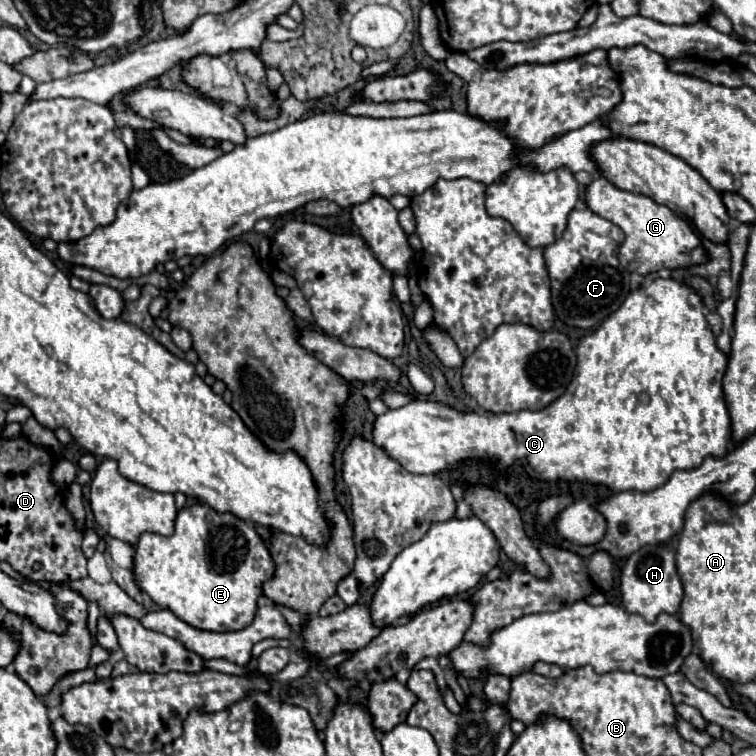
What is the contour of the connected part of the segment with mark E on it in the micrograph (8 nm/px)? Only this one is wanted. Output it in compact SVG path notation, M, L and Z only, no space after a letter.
M194 503L178 513L174 535L140 535L134 575L158 607L170 609L188 625L204 631L238 631L252 623L262 585L274 575L274 563L254 525Z

